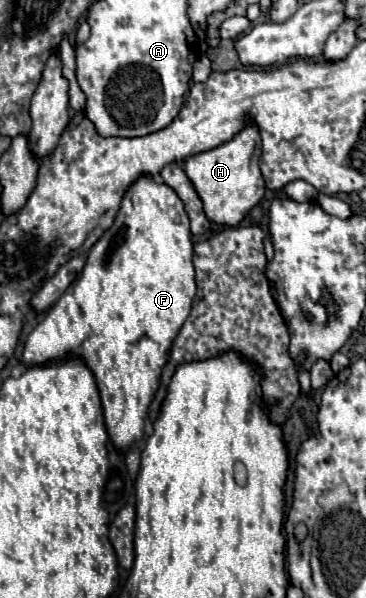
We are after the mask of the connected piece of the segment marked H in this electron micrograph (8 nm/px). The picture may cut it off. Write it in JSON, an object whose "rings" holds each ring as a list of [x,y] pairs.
{"rings":[[[245,117],[243,129],[229,141],[221,143],[215,149],[191,155],[183,169],[191,183],[195,185],[195,191],[199,193],[205,215],[219,223],[219,225],[237,225],[263,197],[265,183],[259,171],[259,157],[261,157],[261,137],[259,129],[253,123],[251,117]]]}

